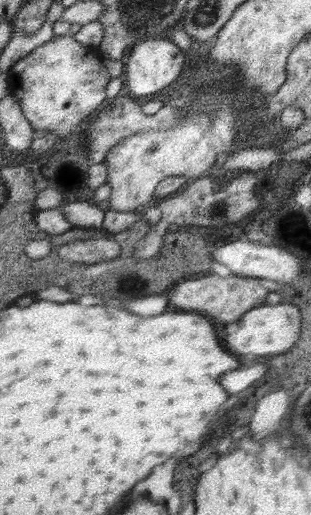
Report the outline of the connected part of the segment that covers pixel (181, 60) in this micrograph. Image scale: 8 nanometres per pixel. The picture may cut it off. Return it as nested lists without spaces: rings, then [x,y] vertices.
[[[151,38],[140,41],[132,46],[129,62],[125,66],[125,75],[127,76],[127,87],[130,89],[130,95],[133,98],[143,97],[157,93],[171,85],[173,81],[183,72],[185,65],[185,53],[178,46],[167,38]]]

